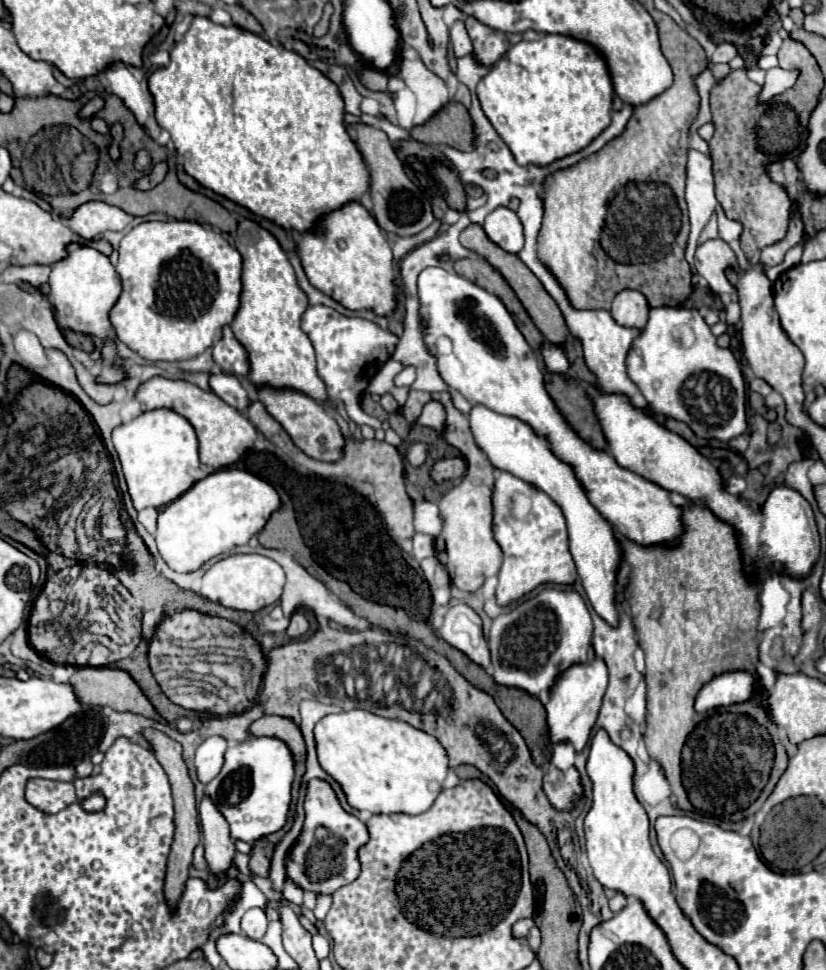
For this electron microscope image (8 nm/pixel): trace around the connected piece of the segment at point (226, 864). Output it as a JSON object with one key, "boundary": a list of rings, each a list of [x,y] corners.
{"boundary":[[[204,797],[202,803],[198,805],[198,813],[200,813],[208,869],[218,879],[224,879],[236,855],[234,841],[230,839],[230,833],[228,833],[228,823],[208,797]]]}

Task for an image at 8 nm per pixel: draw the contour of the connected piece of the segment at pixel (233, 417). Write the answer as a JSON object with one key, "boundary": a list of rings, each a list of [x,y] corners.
{"boundary":[[[154,377],[138,389],[136,399],[142,403],[144,411],[168,407],[180,413],[182,417],[186,417],[198,435],[200,461],[212,469],[220,469],[220,467],[228,467],[236,463],[248,449],[254,447],[254,441],[258,437],[256,427],[248,421],[244,413],[224,403],[218,395],[204,391],[198,385],[188,383],[188,381],[172,381],[166,377]]]}

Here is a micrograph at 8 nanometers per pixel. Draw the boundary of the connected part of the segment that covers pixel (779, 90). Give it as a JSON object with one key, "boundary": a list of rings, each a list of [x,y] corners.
{"boundary":[[[780,67],[766,71],[766,81],[762,85],[762,91],[758,93],[758,103],[766,105],[776,95],[782,95],[786,89],[790,89],[796,83],[796,77],[798,77],[796,71],[786,71]]]}

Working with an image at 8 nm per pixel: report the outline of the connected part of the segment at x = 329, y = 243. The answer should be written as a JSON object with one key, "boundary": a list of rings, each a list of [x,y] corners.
{"boundary":[[[348,203],[326,215],[318,227],[318,233],[302,235],[298,245],[302,267],[310,283],[350,311],[368,309],[380,317],[390,317],[398,305],[394,257],[376,219],[360,203]]]}

